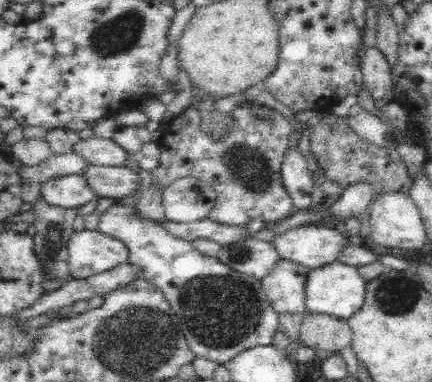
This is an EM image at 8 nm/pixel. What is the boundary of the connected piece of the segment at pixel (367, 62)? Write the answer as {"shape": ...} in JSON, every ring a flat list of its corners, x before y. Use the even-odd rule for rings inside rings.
{"shape":[[376,44,368,48,361,58,363,86,372,99,380,100,391,91,393,84,392,70]]}

